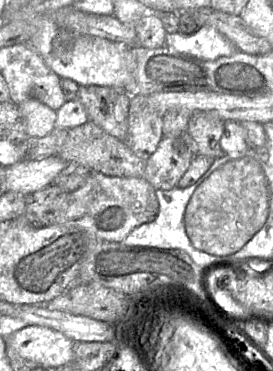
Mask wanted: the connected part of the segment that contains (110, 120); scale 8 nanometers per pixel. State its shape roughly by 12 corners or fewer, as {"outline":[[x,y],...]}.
{"outline":[[79,86],[89,121],[125,141],[130,94]]}

